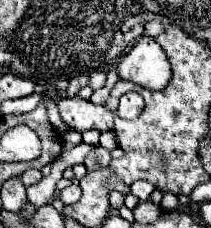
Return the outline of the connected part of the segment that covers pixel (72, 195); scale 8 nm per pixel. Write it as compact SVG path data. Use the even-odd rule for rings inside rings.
M73 183L73 185L69 185L67 189L63 189L63 191L59 193L59 197L61 197L61 201L63 201L65 205L73 205L73 203L77 203L79 197L81 197L81 187Z

